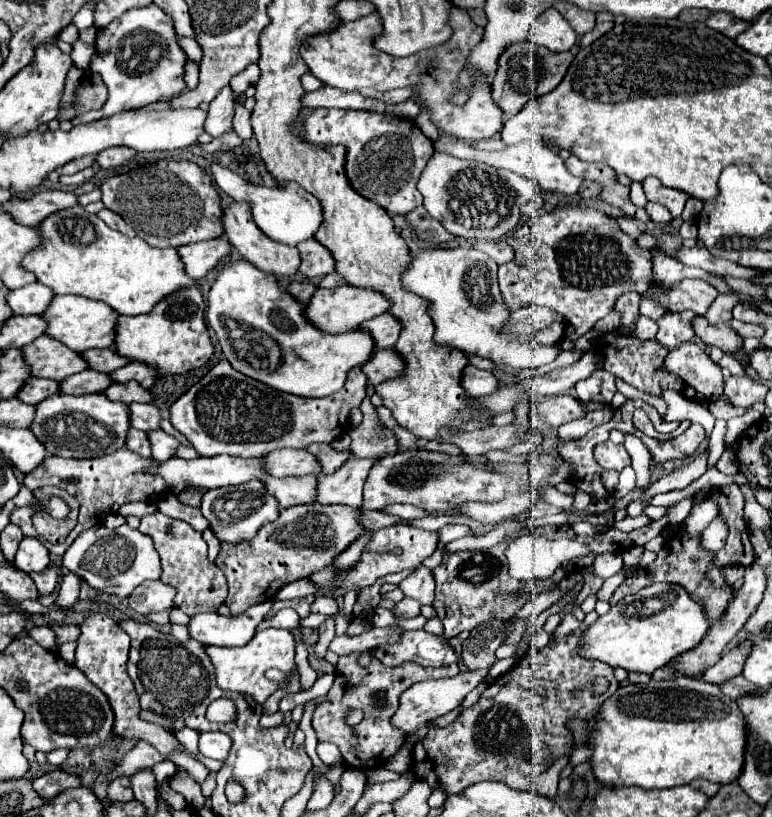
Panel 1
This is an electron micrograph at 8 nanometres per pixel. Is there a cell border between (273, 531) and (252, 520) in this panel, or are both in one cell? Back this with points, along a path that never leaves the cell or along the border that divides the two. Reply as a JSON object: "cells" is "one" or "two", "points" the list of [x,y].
{"cells":"two","points":[[221,541],[229,543],[250,541],[263,525],[279,518],[281,509]]}

